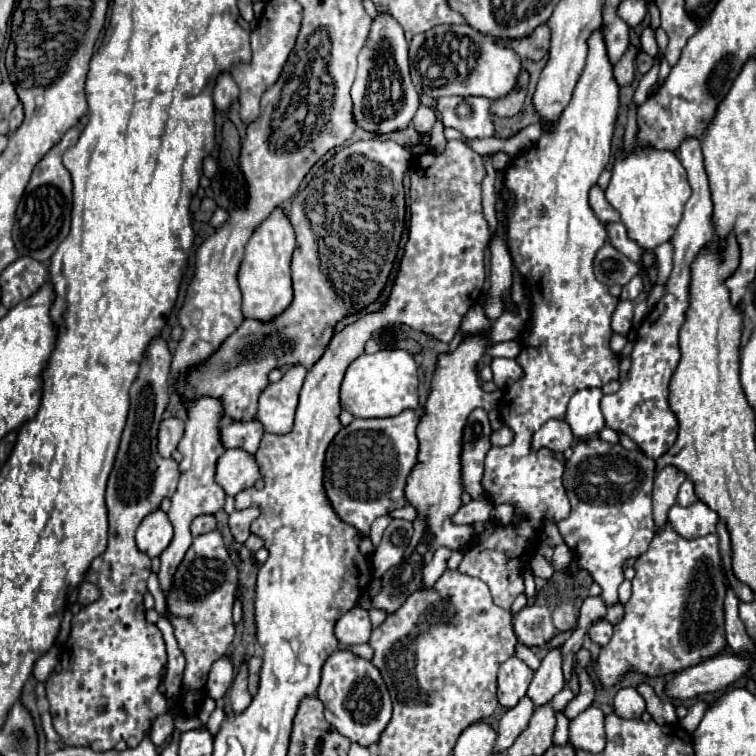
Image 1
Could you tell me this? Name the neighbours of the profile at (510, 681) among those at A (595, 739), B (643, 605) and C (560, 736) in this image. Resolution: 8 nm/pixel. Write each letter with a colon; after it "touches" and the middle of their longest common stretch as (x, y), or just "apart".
A: apart
B: apart
C: apart

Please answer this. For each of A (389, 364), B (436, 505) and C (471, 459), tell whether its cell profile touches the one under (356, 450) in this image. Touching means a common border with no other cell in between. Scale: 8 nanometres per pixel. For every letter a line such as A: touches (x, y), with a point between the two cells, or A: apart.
A: touches (386, 416)
B: touches (417, 458)
C: apart

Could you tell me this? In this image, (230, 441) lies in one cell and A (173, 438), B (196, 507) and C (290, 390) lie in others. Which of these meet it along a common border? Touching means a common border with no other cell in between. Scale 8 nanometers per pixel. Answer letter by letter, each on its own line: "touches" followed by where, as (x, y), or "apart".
A: apart
B: touches (219, 437)
C: touches (261, 424)

